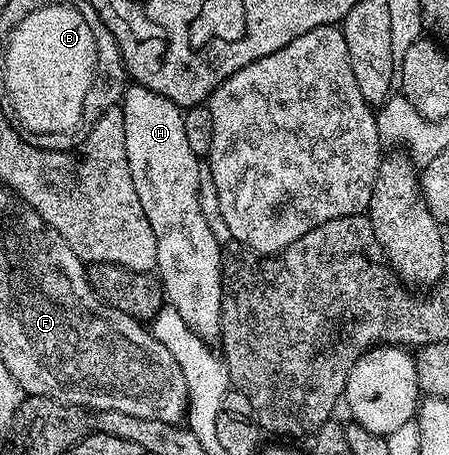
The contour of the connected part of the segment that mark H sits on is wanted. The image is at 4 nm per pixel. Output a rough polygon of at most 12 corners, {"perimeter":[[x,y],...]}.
{"perimeter":[[130,83],[127,166],[168,307],[221,338],[221,256],[183,112]]}

